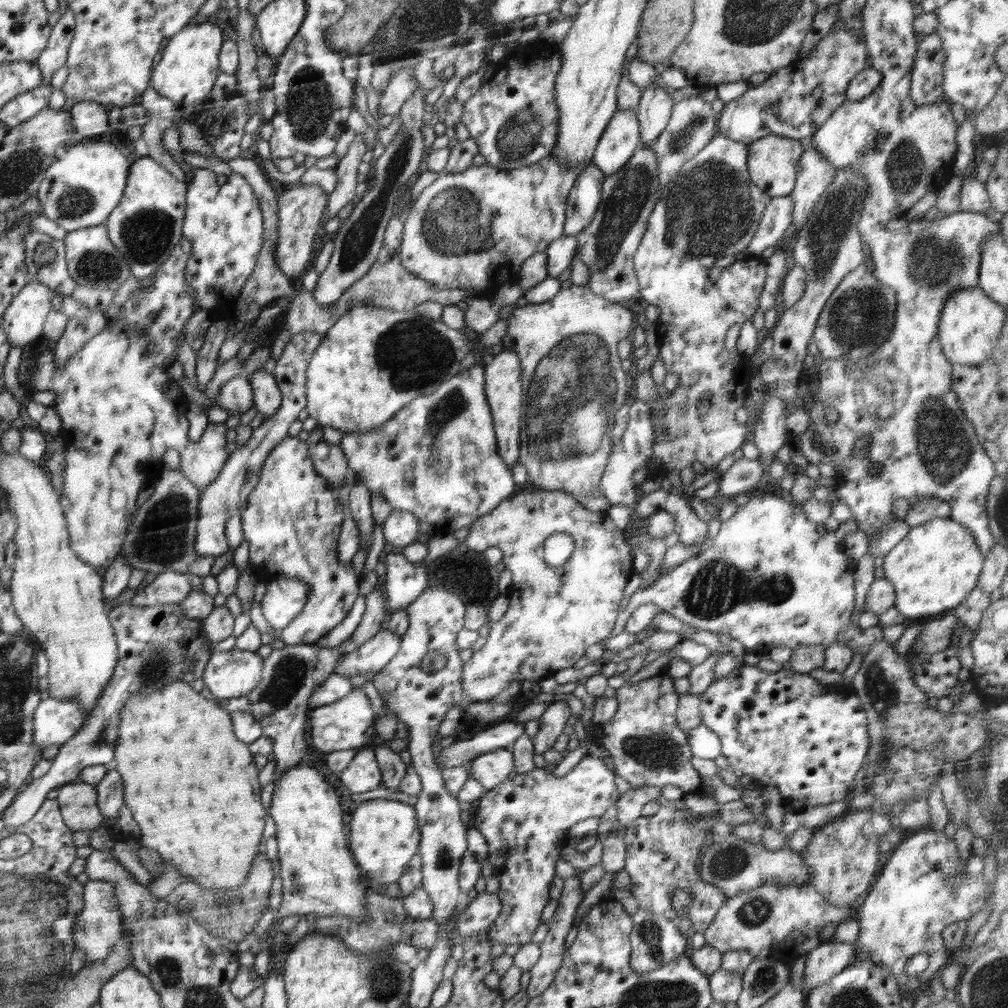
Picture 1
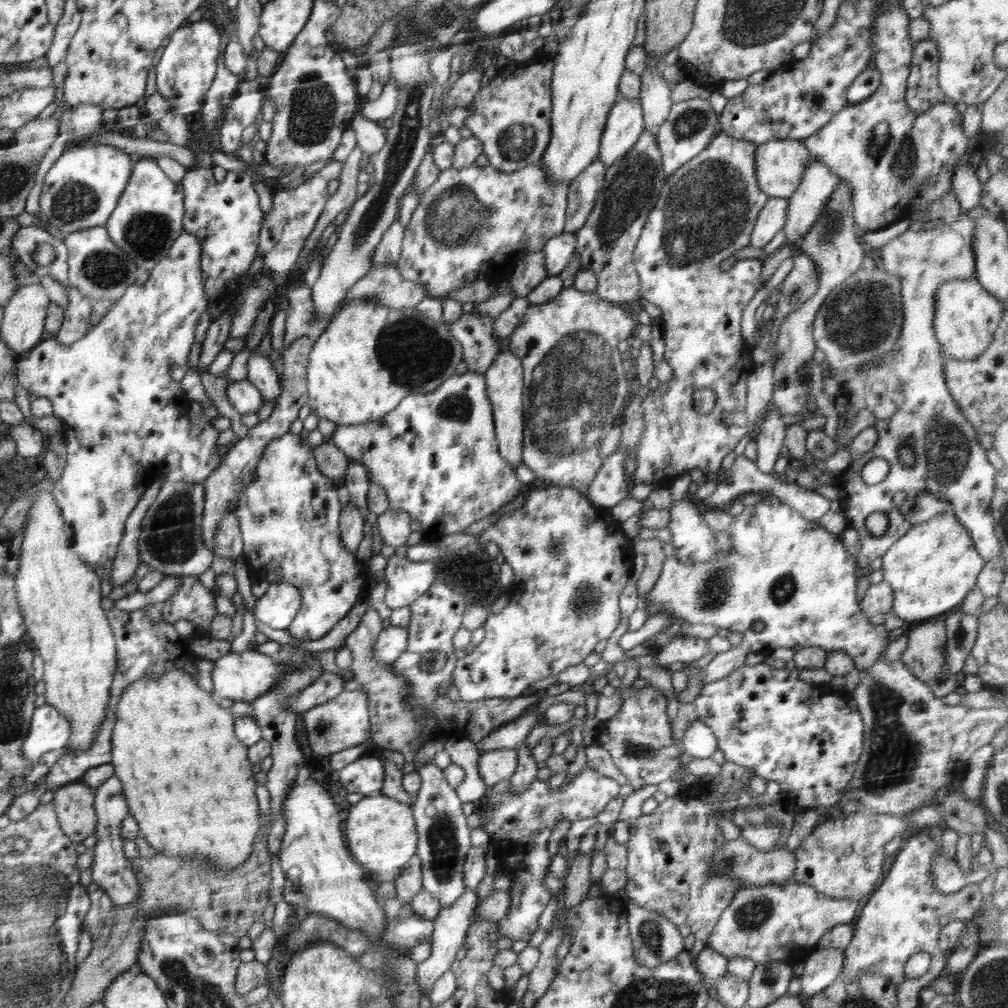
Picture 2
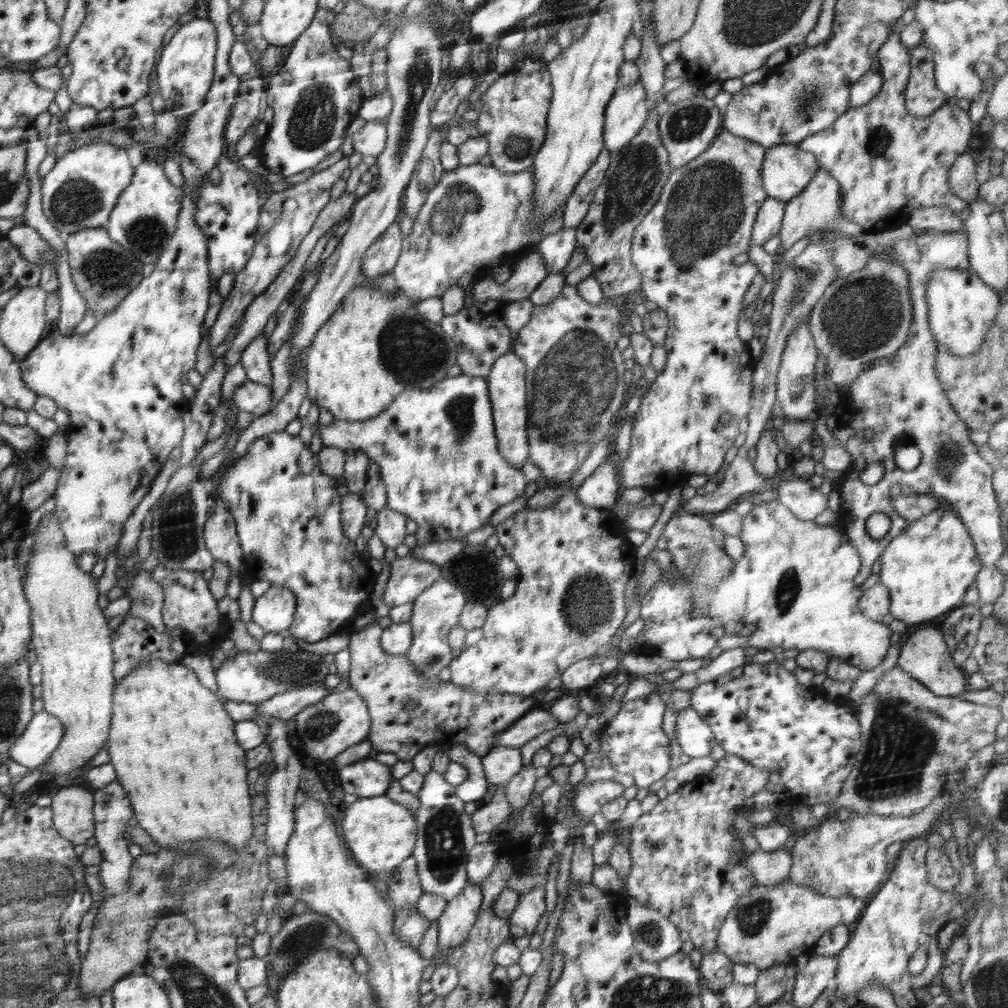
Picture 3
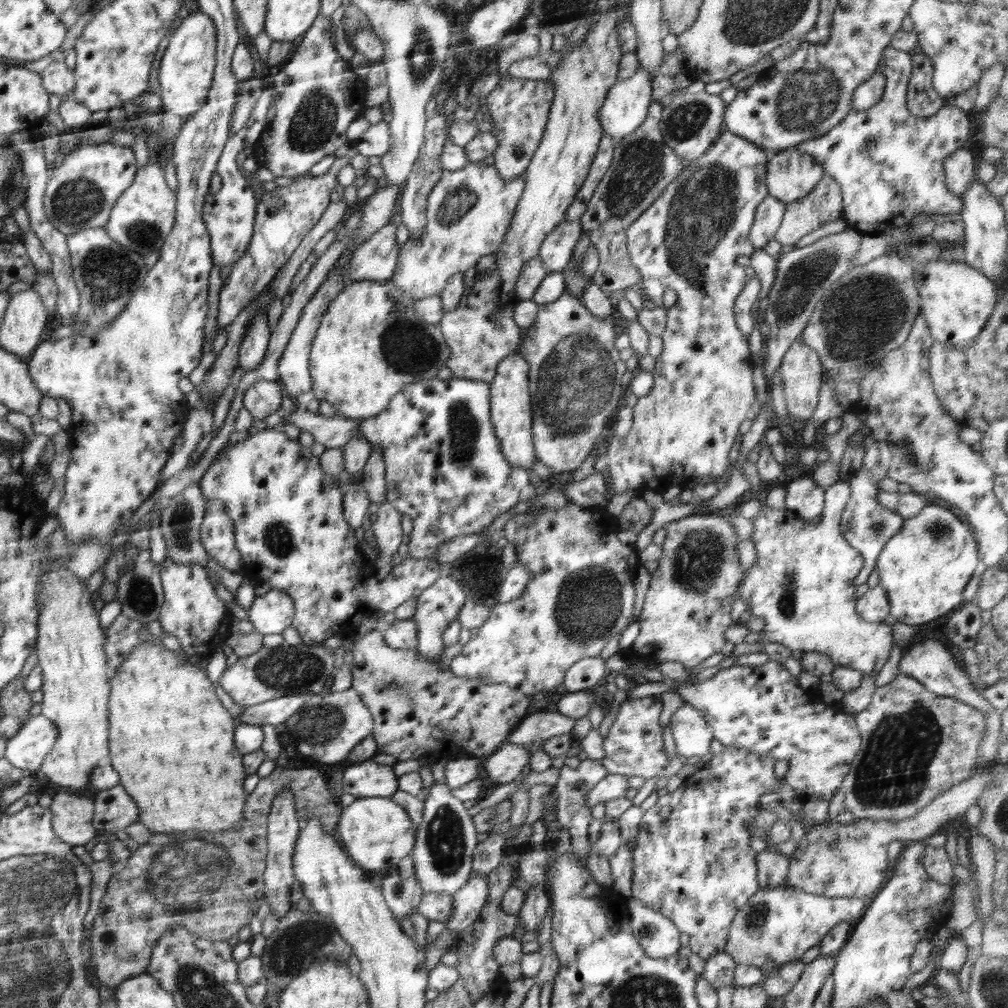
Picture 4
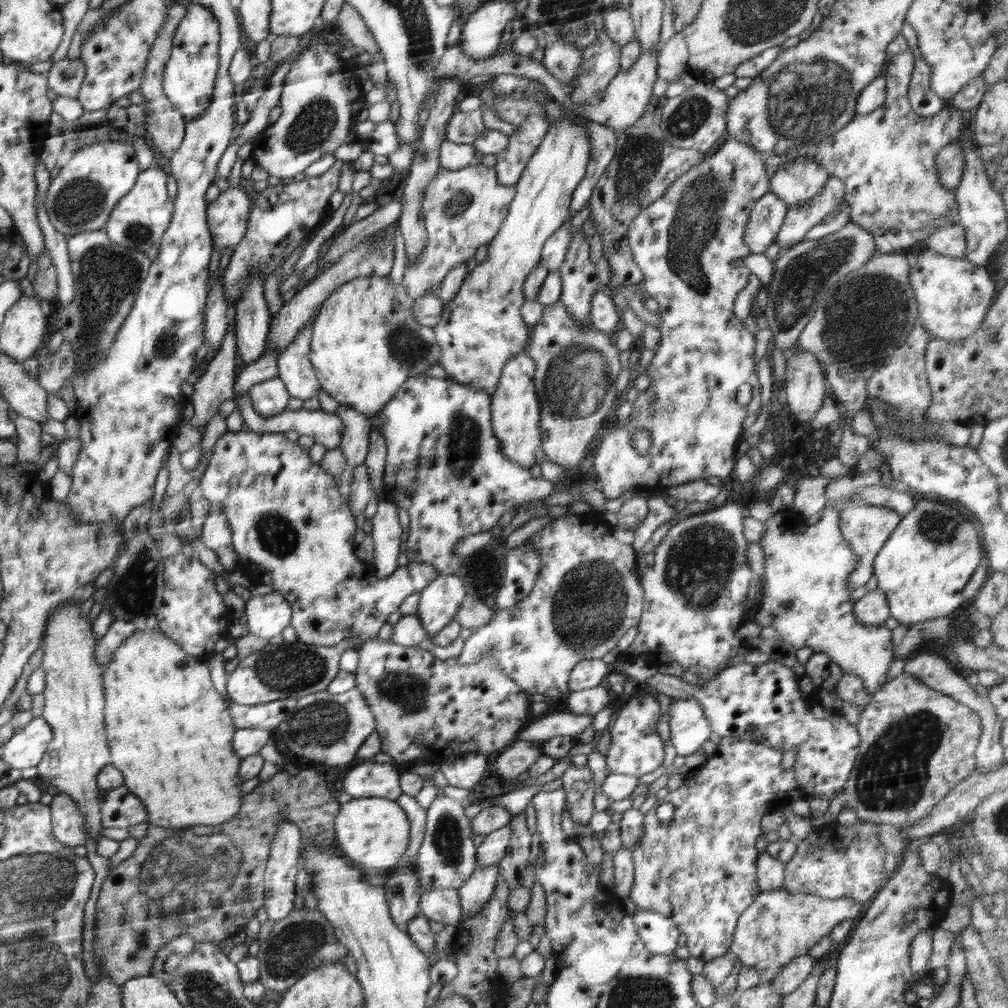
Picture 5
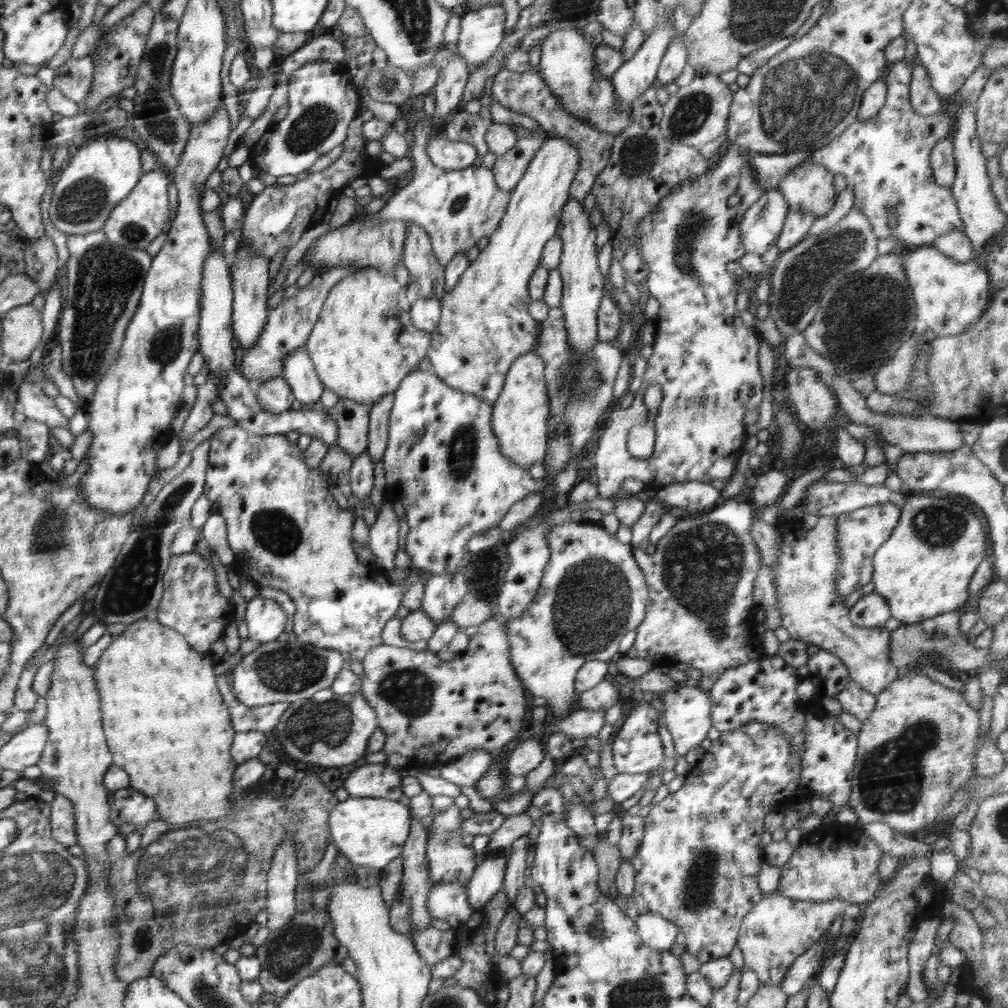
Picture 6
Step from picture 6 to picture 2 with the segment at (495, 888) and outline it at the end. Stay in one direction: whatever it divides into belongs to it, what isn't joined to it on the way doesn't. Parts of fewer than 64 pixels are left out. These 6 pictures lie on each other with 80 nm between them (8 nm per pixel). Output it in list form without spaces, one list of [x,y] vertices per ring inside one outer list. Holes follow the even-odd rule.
[[[466,888],[464,895],[456,899],[454,904],[448,908],[440,909],[440,912],[435,916],[433,923],[433,933],[431,936],[431,954],[426,960],[417,964],[415,982],[419,986],[419,991],[422,995],[429,995],[430,991],[435,987],[434,983],[447,970],[451,964],[456,961],[456,952],[462,948],[468,927],[471,924],[471,916],[474,914],[476,905],[480,904],[481,898],[476,890]]]

